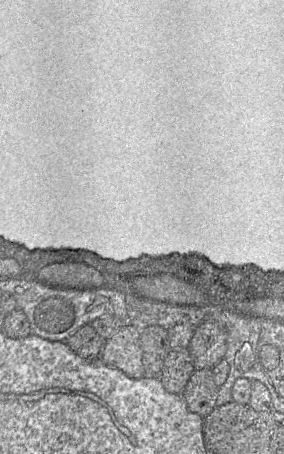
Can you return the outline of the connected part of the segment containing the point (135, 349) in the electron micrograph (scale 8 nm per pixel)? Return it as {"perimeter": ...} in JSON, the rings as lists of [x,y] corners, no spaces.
{"perimeter":[[[133,325],[122,327],[106,340],[100,360],[131,378],[144,377],[140,332]]]}

